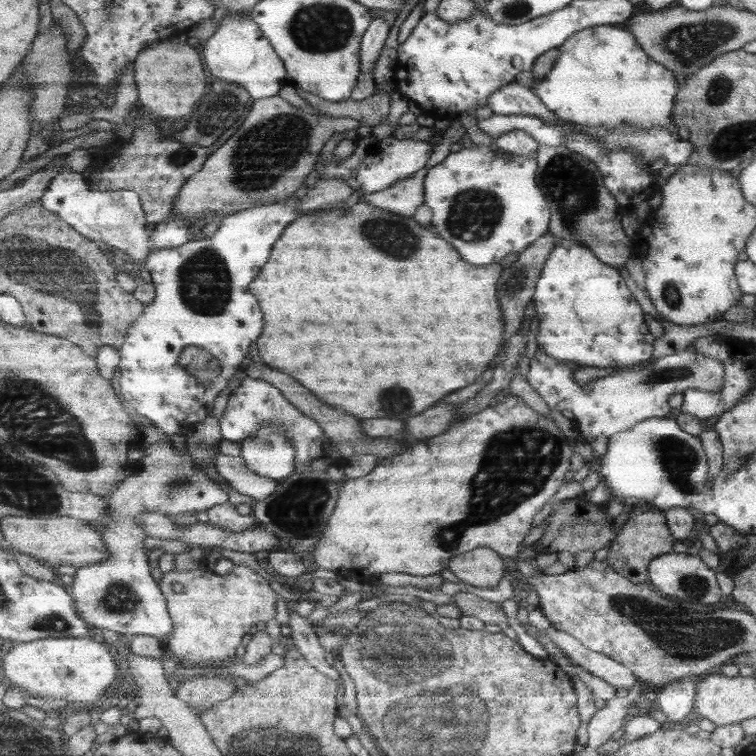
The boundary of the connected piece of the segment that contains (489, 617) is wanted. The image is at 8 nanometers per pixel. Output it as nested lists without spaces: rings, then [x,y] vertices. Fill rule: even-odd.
[[[460,592],[455,598],[462,614],[476,617],[485,624],[498,625],[504,630],[511,628],[506,612],[499,603],[491,602],[485,597],[481,598],[478,594],[469,592]]]

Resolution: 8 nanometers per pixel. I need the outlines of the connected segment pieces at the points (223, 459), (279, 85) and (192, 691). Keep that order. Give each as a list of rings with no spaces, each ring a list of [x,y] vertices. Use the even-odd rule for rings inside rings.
[[[218,450],[215,463],[219,474],[238,492],[249,495],[254,500],[264,500],[278,490],[279,480],[264,478],[252,470],[243,456],[230,456]]]
[[[228,15],[220,30],[202,42],[201,47],[211,72],[222,80],[246,87],[254,100],[275,97],[284,86],[291,83],[287,63],[253,17],[230,18]]]
[[[200,677],[176,685],[175,693],[178,698],[188,702],[190,708],[196,710],[197,715],[202,715],[212,710],[216,704],[232,698],[239,685],[230,678]]]

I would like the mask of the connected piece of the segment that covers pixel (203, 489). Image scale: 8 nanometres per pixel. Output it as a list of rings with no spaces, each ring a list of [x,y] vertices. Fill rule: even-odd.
[[[140,424],[140,429],[142,429],[143,447],[146,452],[146,457],[140,461],[141,469],[132,476],[128,476],[120,484],[118,490],[114,490],[112,494],[107,496],[110,507],[112,507],[112,516],[104,524],[105,529],[102,533],[104,533],[108,547],[112,550],[112,558],[108,558],[108,561],[100,562],[100,564],[78,568],[71,591],[75,595],[75,606],[78,607],[79,614],[87,620],[88,625],[102,631],[114,630],[122,636],[156,637],[165,645],[175,633],[175,620],[172,619],[168,598],[164,594],[161,583],[156,580],[156,576],[152,576],[153,568],[150,568],[149,562],[151,550],[146,548],[146,542],[144,542],[150,534],[138,522],[138,517],[140,517],[140,513],[148,511],[160,511],[171,516],[192,511],[206,510],[208,512],[216,506],[229,505],[230,494],[222,488],[220,482],[210,478],[203,469],[195,464],[189,452],[180,454],[172,445],[170,436],[164,430],[160,430],[160,427]]]

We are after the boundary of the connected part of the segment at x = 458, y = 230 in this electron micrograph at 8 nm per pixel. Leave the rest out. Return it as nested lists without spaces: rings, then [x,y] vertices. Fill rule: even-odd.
[[[467,143],[461,151],[452,153],[441,164],[429,170],[426,178],[426,205],[433,210],[431,226],[436,226],[438,234],[448,238],[448,242],[452,242],[460,254],[464,254],[464,258],[476,266],[496,265],[514,251],[520,253],[528,250],[528,246],[551,232],[551,206],[537,182],[538,170],[537,155],[516,156],[502,152],[497,147]]]

